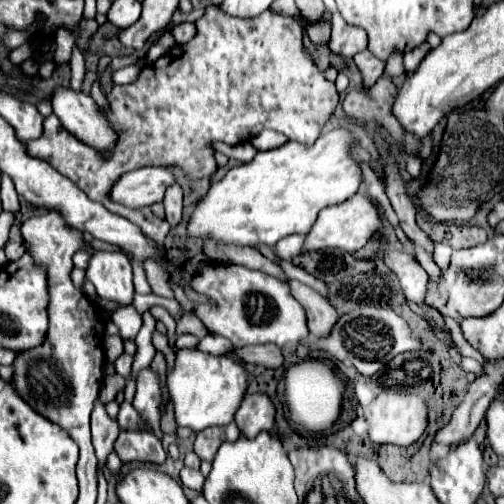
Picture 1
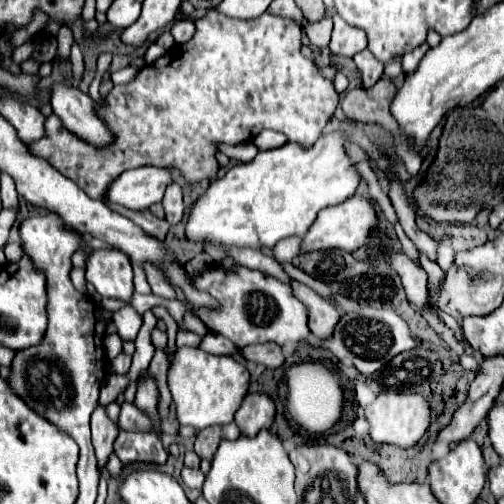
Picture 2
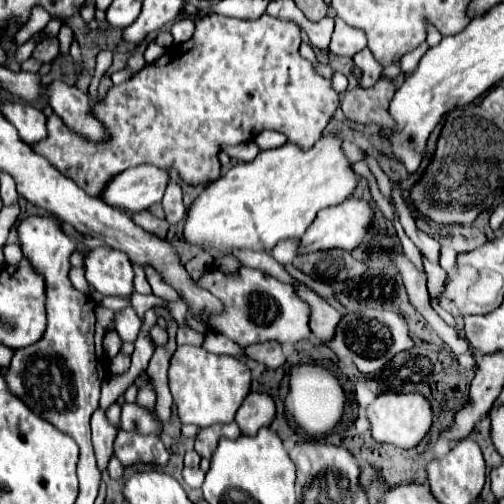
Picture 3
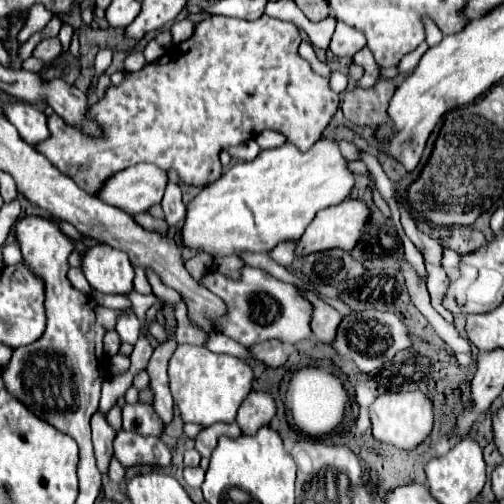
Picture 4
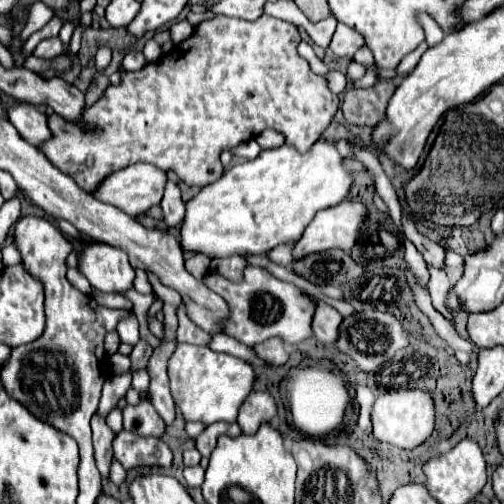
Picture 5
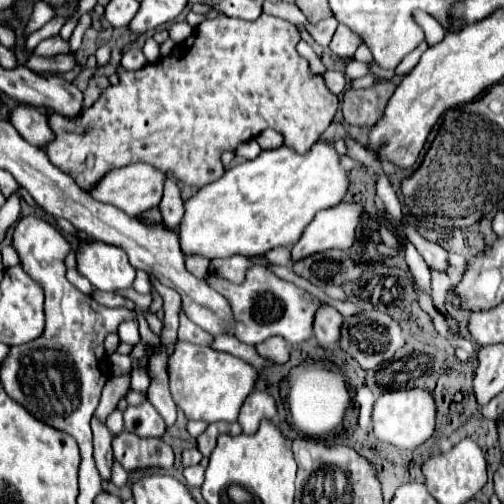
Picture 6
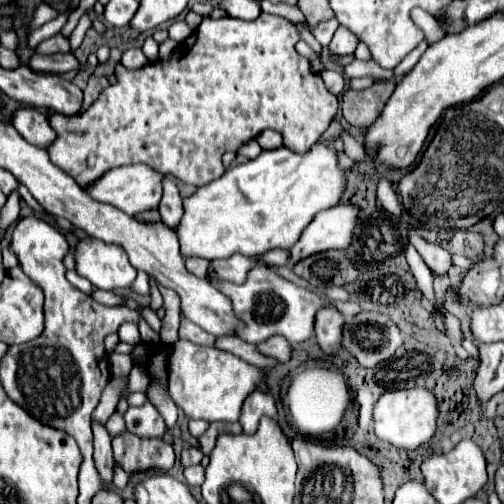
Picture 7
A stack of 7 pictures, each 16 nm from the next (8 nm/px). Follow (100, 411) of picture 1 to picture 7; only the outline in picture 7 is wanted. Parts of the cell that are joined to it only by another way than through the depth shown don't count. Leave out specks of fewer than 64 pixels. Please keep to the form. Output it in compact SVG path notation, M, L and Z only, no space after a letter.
M92 422L92 432L94 432L94 462L100 472L100 478L110 484L112 482L112 466L114 466L114 456L112 456L112 446L110 446L110 432L106 430L104 424Z

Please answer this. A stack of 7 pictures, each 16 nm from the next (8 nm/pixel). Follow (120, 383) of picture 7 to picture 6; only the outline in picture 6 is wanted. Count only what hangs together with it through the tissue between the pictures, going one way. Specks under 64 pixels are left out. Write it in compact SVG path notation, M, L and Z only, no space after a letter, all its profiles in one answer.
M130 374L118 376L118 378L110 378L104 384L102 398L100 398L100 404L98 404L98 410L94 412L94 416L100 416L100 420L106 420L108 414L116 408L118 400L126 396L128 388L130 388Z

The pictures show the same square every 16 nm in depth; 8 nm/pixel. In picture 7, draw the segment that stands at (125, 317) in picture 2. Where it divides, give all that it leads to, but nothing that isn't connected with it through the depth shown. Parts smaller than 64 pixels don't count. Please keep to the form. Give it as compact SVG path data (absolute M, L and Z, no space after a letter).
M124 322L120 324L118 328L118 336L120 336L120 342L128 342L128 344L138 344L140 342L140 334L138 334L138 324L132 324L132 322Z

